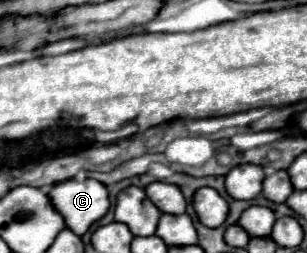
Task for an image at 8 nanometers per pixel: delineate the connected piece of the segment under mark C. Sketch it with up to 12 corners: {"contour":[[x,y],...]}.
{"contour":[[96,179],[56,183],[48,195],[66,227],[84,235],[110,209]]}

